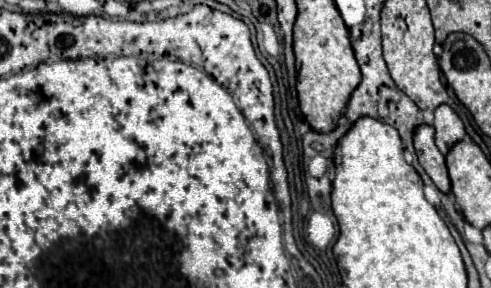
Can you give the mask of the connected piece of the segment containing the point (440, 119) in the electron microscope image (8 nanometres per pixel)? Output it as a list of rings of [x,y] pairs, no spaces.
[[[444,104],[436,108],[434,116],[436,118],[432,126],[436,128],[436,146],[442,154],[448,154],[448,150],[466,136],[464,124],[458,118],[458,114],[450,106],[444,106]]]

